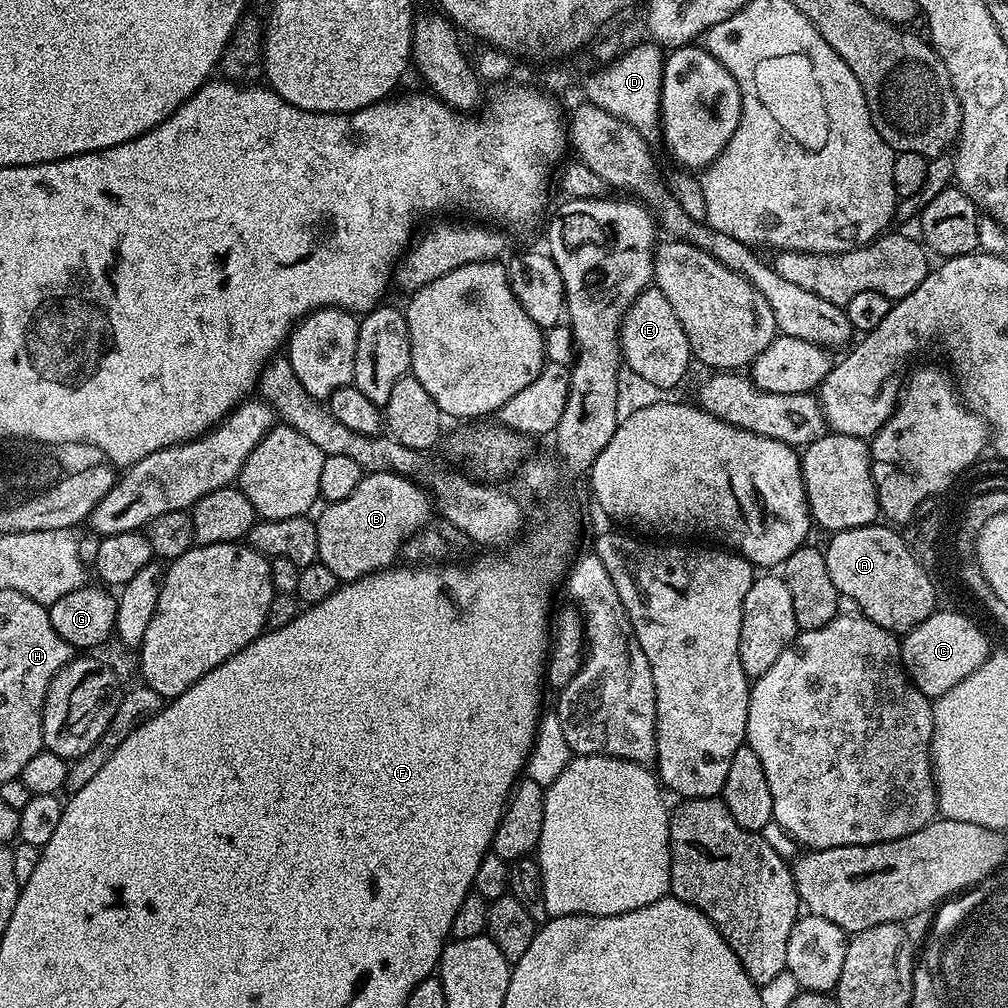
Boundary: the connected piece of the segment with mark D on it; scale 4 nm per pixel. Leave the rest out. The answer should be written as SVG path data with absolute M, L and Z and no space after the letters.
M655 43L640 44L637 48L621 51L616 59L600 66L600 69L584 84L587 103L598 106L622 122L630 122L649 142L662 136L660 123L660 95L665 53Z

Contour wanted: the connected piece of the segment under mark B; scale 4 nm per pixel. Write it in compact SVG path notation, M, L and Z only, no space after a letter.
M369 472L354 486L350 498L331 501L328 509L315 517L319 563L330 566L342 582L393 567L404 543L434 516L433 497L414 481L397 472Z

